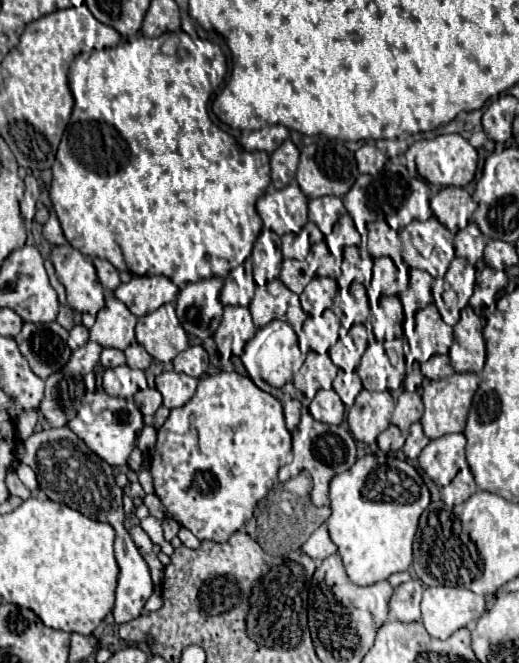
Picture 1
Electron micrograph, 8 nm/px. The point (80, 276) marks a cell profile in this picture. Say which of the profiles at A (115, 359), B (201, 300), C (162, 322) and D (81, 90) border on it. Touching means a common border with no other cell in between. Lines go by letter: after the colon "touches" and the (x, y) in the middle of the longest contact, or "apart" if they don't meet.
A: apart
B: apart
C: apart
D: touches (79, 250)

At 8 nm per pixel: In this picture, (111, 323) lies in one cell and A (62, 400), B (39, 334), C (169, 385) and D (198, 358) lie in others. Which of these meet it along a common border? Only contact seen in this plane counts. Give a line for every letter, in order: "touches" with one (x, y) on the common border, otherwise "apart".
A: touches (96, 342)
B: apart
C: apart
D: apart

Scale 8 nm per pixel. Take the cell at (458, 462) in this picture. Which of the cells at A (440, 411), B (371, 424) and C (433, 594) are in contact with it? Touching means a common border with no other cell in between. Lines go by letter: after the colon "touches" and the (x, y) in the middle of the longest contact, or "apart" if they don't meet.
A: touches (447, 433)
B: apart
C: apart

